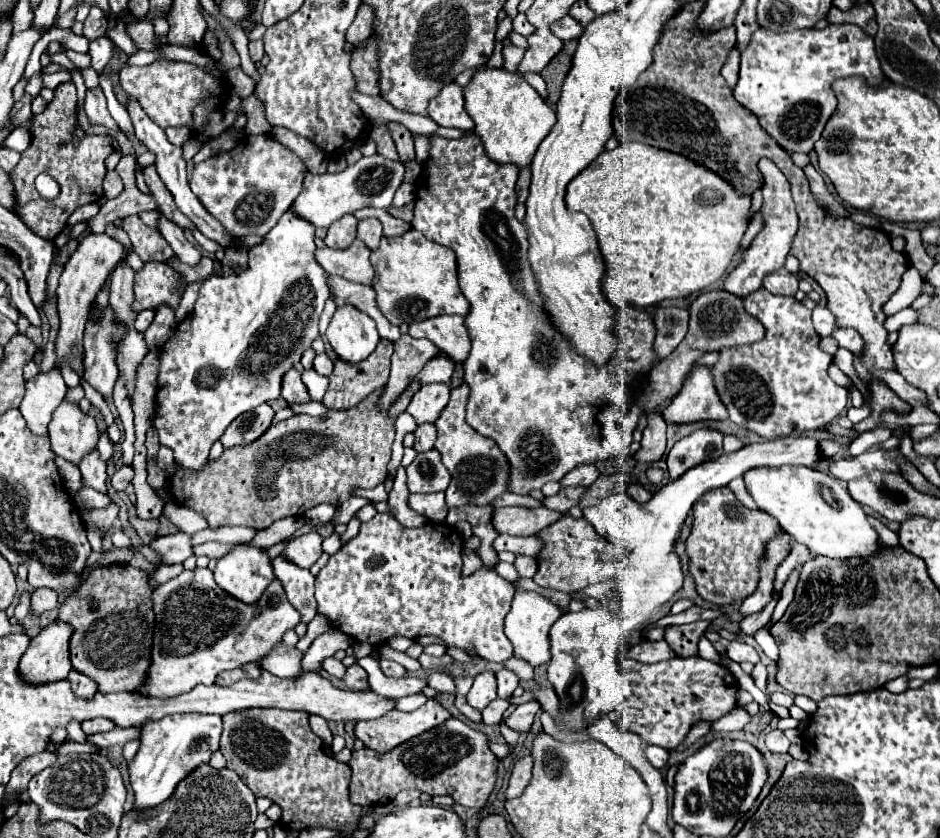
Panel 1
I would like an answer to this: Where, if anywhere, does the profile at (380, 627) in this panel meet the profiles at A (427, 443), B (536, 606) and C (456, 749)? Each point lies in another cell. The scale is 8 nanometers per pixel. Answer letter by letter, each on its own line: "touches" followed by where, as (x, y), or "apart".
A: apart
B: touches (503, 624)
C: apart

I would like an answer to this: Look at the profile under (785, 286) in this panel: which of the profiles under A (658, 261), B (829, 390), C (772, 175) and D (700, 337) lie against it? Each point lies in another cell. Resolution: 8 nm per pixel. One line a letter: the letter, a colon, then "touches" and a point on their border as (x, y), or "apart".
A: apart
B: touches (777, 294)
C: touches (770, 274)
D: apart

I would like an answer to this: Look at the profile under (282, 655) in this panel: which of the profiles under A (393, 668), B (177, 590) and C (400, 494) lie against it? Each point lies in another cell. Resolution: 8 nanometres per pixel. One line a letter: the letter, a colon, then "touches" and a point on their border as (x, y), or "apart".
A: apart
B: touches (269, 651)
C: apart

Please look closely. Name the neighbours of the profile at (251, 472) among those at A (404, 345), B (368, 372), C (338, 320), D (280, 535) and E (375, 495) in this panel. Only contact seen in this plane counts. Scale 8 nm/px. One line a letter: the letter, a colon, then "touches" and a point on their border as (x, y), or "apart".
A: touches (377, 401)
B: touches (359, 403)
C: apart
D: touches (280, 519)
E: touches (366, 487)

